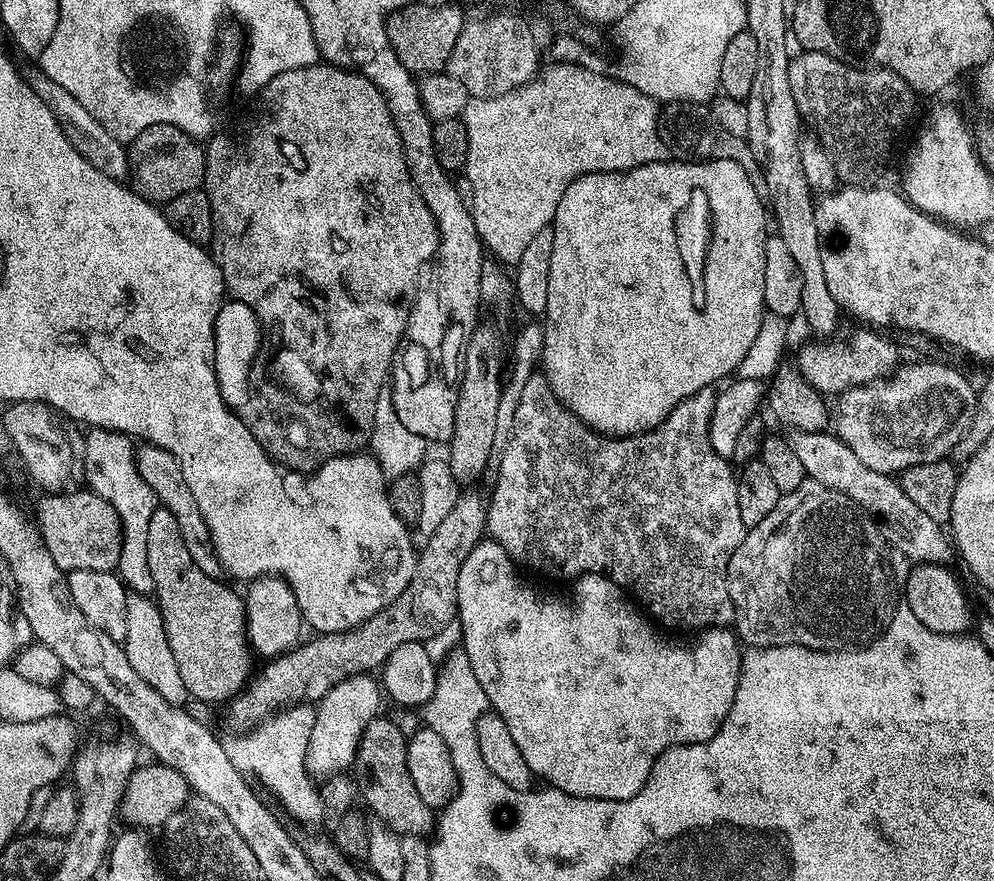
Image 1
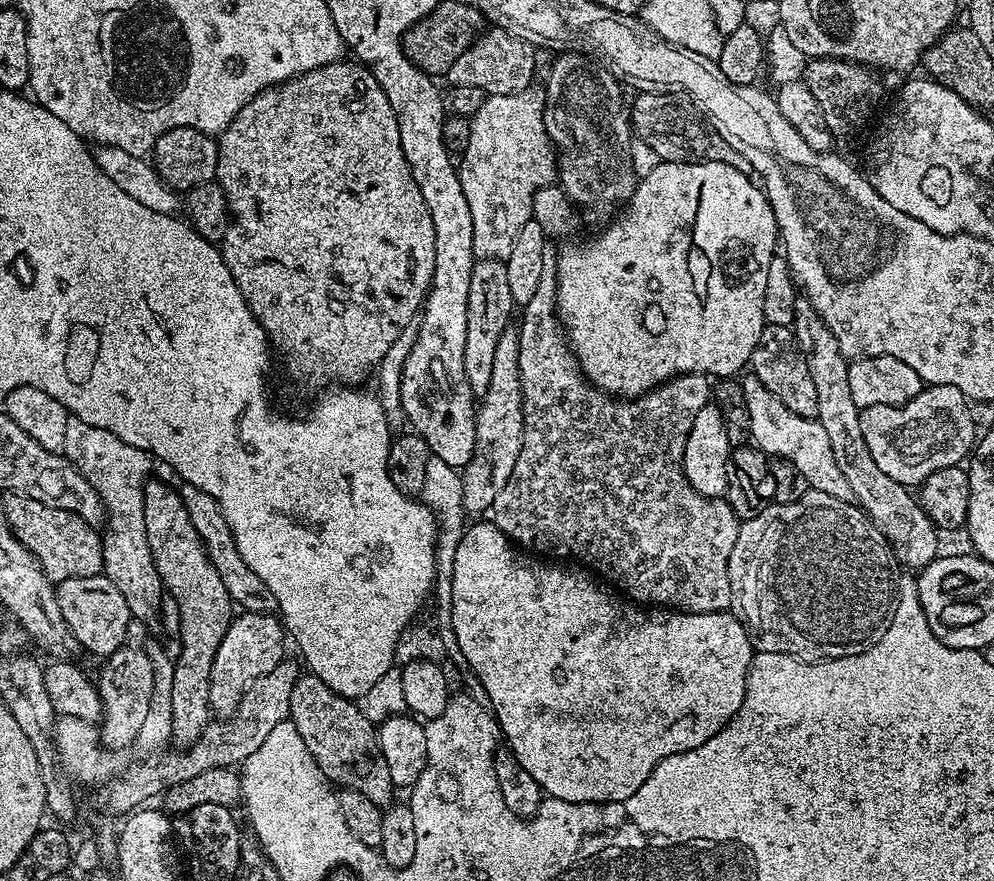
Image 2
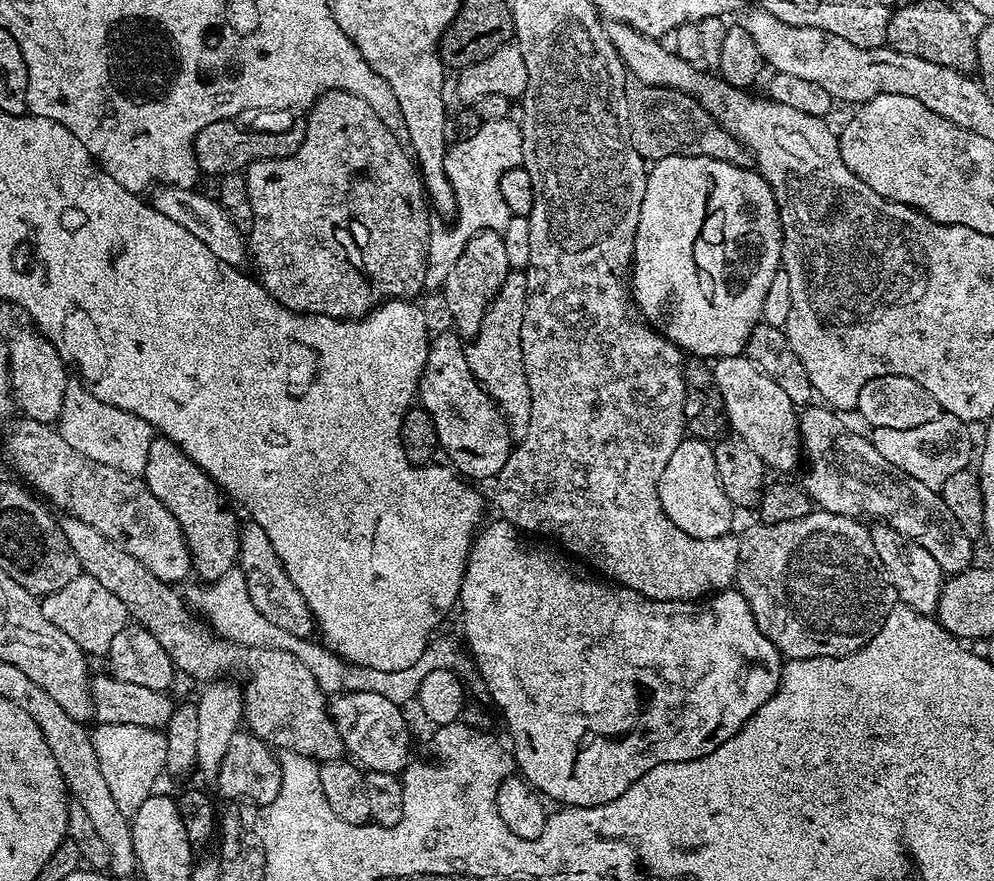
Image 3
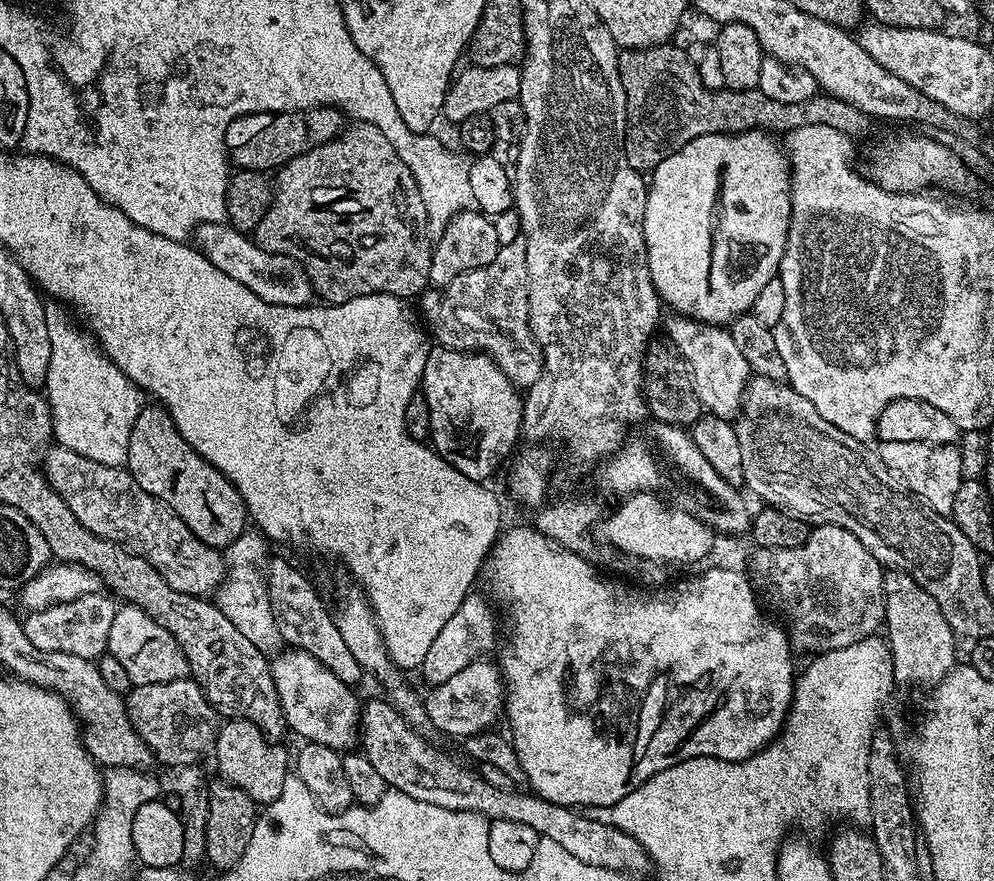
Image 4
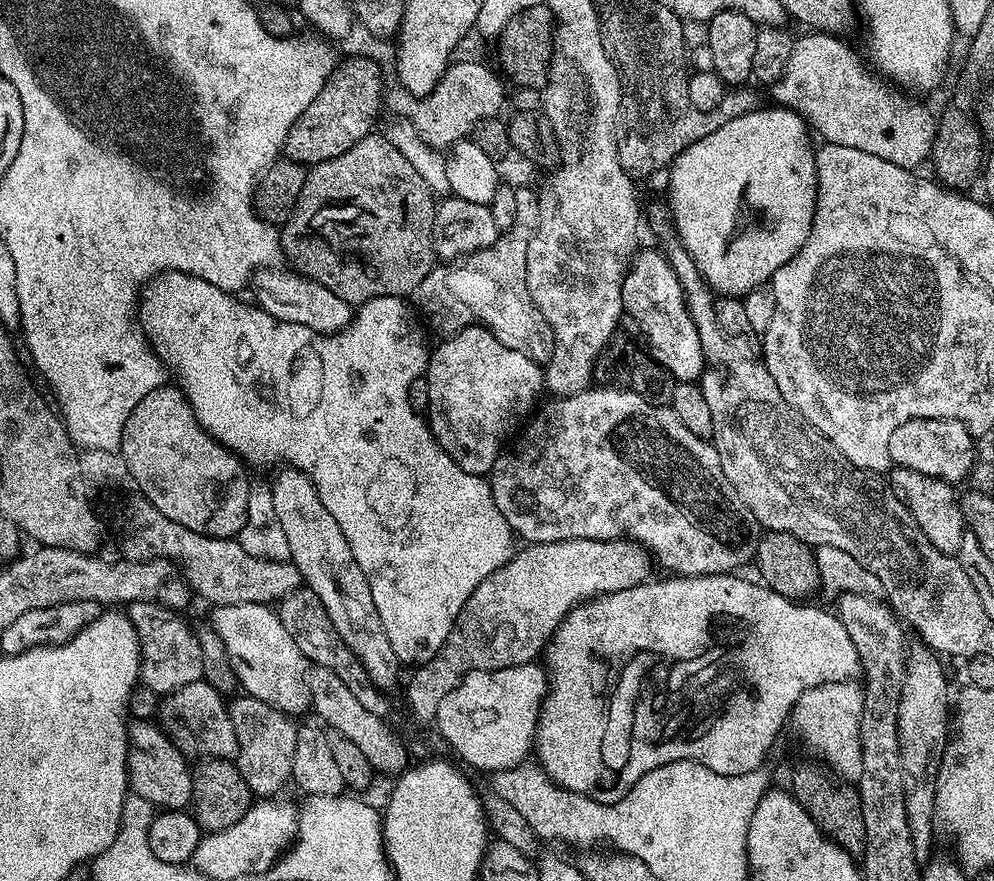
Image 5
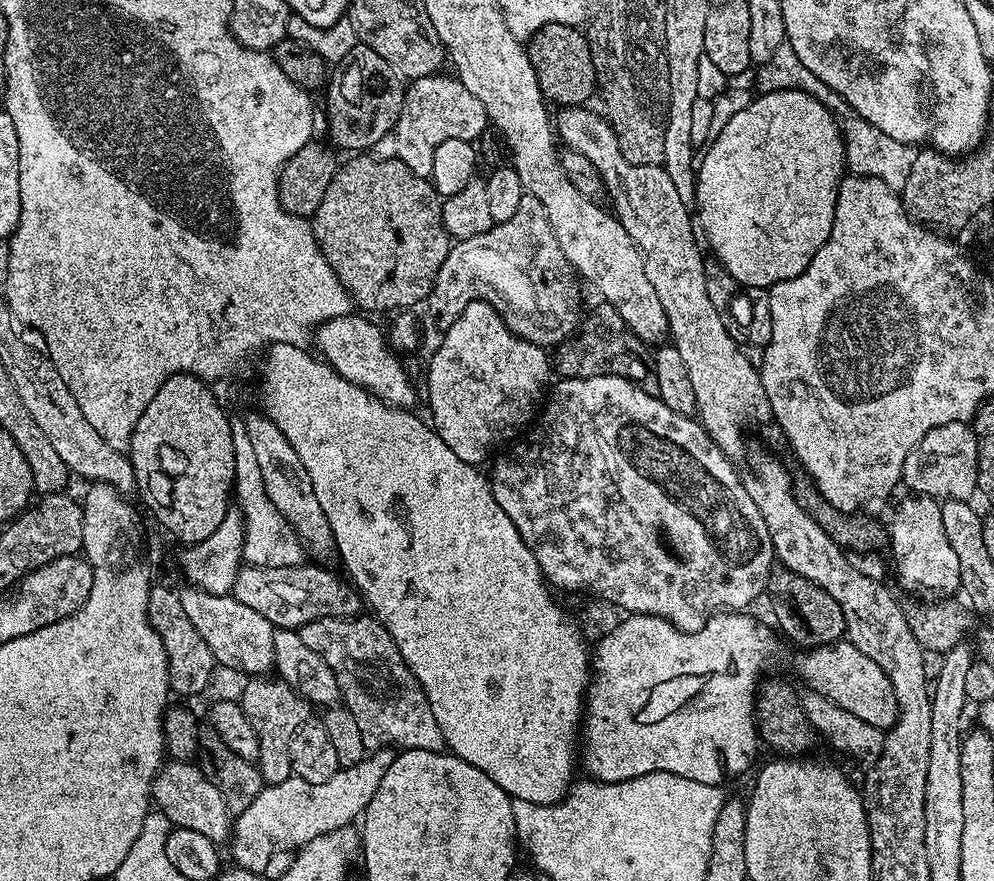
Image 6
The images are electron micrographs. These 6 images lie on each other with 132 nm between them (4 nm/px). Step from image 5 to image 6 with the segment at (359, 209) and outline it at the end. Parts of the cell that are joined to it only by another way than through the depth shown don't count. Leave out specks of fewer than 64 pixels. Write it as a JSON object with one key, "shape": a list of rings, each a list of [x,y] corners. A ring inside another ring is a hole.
{"shape":[[[356,154],[348,158],[345,164],[343,161],[337,167],[334,178],[322,198],[322,206],[318,206],[318,210],[315,216],[311,217],[310,223],[312,233],[316,235],[316,241],[326,258],[326,262],[330,262],[334,274],[338,274],[342,286],[348,292],[349,296],[352,297],[353,305],[368,314],[373,314],[372,312],[392,311],[392,313],[395,313],[397,310],[415,309],[415,304],[423,305],[427,301],[430,290],[434,286],[434,278],[438,274],[438,270],[442,270],[442,262],[446,262],[446,258],[448,257],[450,237],[446,226],[442,222],[442,197],[436,192],[436,188],[432,185],[431,179],[414,174],[402,161],[397,159],[377,160],[371,154]]]}

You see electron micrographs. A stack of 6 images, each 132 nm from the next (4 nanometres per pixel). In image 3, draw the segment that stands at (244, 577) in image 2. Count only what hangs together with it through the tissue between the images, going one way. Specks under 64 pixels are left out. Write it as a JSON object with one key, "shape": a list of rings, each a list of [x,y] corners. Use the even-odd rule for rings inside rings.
{"shape":[[[254,523],[247,525],[248,529],[240,532],[240,541],[236,549],[236,559],[242,574],[246,578],[246,586],[250,594],[250,602],[254,604],[254,610],[262,614],[269,622],[274,622],[278,630],[289,632],[301,638],[308,638],[314,632],[312,612],[306,606],[306,602],[292,582],[290,582],[280,559],[274,554],[274,548],[270,546],[270,540],[266,538],[266,532],[262,526]]]}

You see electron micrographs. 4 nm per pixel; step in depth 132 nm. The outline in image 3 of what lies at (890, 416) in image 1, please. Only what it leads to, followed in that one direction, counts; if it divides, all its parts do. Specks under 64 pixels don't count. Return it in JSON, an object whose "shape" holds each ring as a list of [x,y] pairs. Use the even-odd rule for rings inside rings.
{"shape":[[[941,411],[939,416],[930,418],[930,422],[922,422],[922,426],[914,426],[910,430],[894,430],[893,428],[872,428],[870,439],[874,450],[890,462],[900,472],[905,472],[910,478],[918,478],[922,486],[930,486],[939,490],[950,478],[950,474],[958,474],[958,470],[969,467],[974,460],[974,448],[972,452],[972,436],[968,433],[969,425],[965,421],[959,420],[956,416],[951,416],[949,412]]]}

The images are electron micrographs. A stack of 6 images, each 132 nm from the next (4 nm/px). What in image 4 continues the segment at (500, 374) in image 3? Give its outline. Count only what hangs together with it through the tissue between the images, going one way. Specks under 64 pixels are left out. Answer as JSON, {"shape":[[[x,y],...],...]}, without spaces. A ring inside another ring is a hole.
{"shape":[[[523,234],[514,238],[514,242],[502,244],[494,262],[470,270],[466,274],[458,274],[458,278],[454,278],[454,282],[450,282],[444,288],[429,287],[419,297],[418,303],[421,308],[419,311],[437,345],[459,352],[485,353],[498,371],[510,378],[517,390],[527,390],[534,386],[534,382],[538,382],[538,378],[544,372],[544,351],[528,324],[528,271],[526,238]]]}

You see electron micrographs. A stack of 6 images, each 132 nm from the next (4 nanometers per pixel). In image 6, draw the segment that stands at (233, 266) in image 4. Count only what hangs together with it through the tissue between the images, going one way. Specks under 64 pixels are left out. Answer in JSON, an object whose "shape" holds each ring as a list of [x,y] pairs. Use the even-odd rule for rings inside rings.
{"shape":[[[349,314],[330,318],[319,325],[314,332],[314,340],[316,336],[316,344],[321,348],[319,351],[342,378],[354,382],[394,408],[411,409],[416,400],[417,385],[406,374],[401,357],[396,357],[399,355],[390,347],[385,333],[380,333],[379,326],[367,319],[371,320],[364,314]]]}

